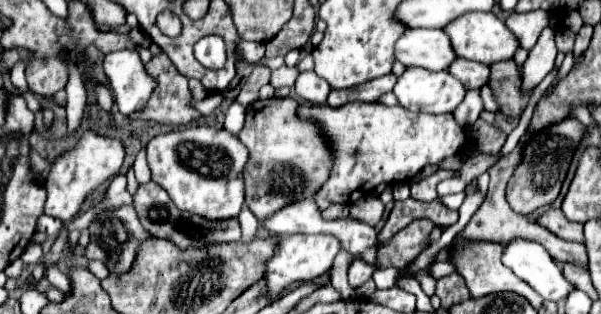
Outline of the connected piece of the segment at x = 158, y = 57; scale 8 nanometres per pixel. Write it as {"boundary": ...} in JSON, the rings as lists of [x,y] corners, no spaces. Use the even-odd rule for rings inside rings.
{"boundary":[[[160,52],[154,54],[150,62],[144,64],[146,72],[156,78],[158,86],[154,88],[154,94],[150,96],[150,102],[146,104],[146,110],[138,114],[138,118],[132,120],[154,120],[160,124],[188,124],[196,118],[200,118],[200,112],[196,112],[190,104],[192,94],[188,90],[188,80],[176,70],[176,66],[170,62],[170,58]]]}

